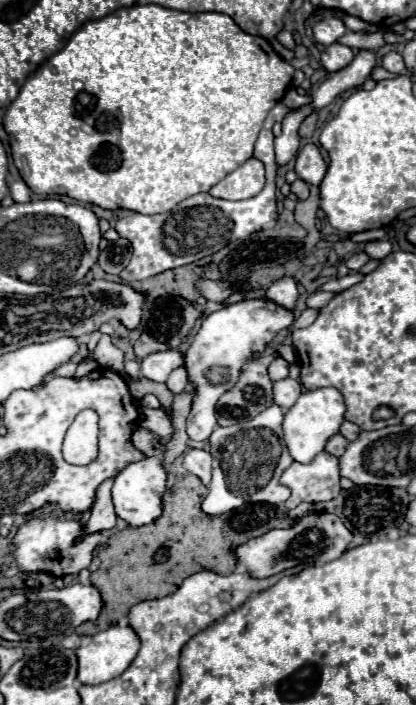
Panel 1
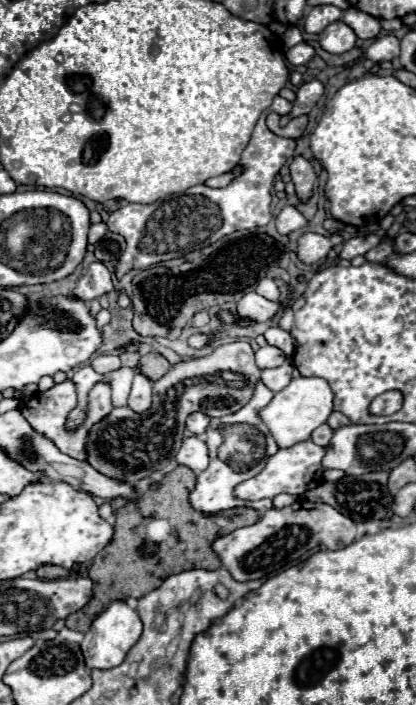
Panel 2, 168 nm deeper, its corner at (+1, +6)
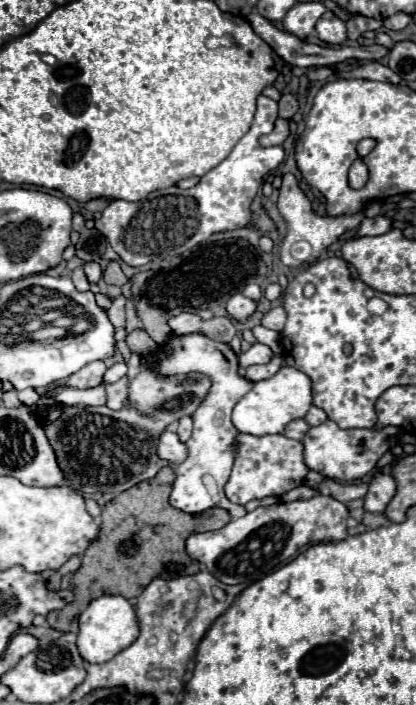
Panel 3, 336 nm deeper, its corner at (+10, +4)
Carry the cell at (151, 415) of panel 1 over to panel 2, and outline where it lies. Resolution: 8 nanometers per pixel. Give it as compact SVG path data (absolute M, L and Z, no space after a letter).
M139 365L135 367L135 379L129 393L129 407L135 413L143 413L151 407L151 381L141 373Z

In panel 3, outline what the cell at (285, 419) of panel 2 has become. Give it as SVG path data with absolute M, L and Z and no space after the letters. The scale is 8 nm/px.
M282 367L278 371L278 375L254 385L254 389L234 407L232 421L240 433L250 433L256 437L276 435L276 433L284 433L284 429L290 421L306 417L310 407L312 407L312 381L310 381L310 377L298 369Z

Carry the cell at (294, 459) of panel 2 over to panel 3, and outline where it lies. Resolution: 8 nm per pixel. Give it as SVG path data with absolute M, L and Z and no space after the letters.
M238 435L238 457L234 461L232 475L224 491L232 503L240 503L240 505L270 495L280 497L286 491L302 485L308 471L310 469L304 463L304 445L300 441L288 439L284 435L266 435L262 439L254 435Z

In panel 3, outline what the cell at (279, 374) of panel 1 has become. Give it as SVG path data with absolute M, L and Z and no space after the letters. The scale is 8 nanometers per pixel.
M254 343L248 351L242 351L238 359L240 359L240 367L250 367L250 365L260 365L260 363L270 363L272 355L274 353L270 347L262 343Z

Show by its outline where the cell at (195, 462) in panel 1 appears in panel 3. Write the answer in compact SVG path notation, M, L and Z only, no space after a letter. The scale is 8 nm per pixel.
M164 431L164 433L160 435L158 455L160 455L160 459L166 459L166 461L172 463L172 465L180 465L180 463L186 461L188 449L186 449L186 443L182 443L176 433Z

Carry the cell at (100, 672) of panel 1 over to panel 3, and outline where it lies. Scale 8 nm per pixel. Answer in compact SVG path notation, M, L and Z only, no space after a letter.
M102 595L94 599L88 609L80 615L78 651L86 663L106 663L118 651L126 649L138 637L138 623L134 619L134 607L120 595Z

